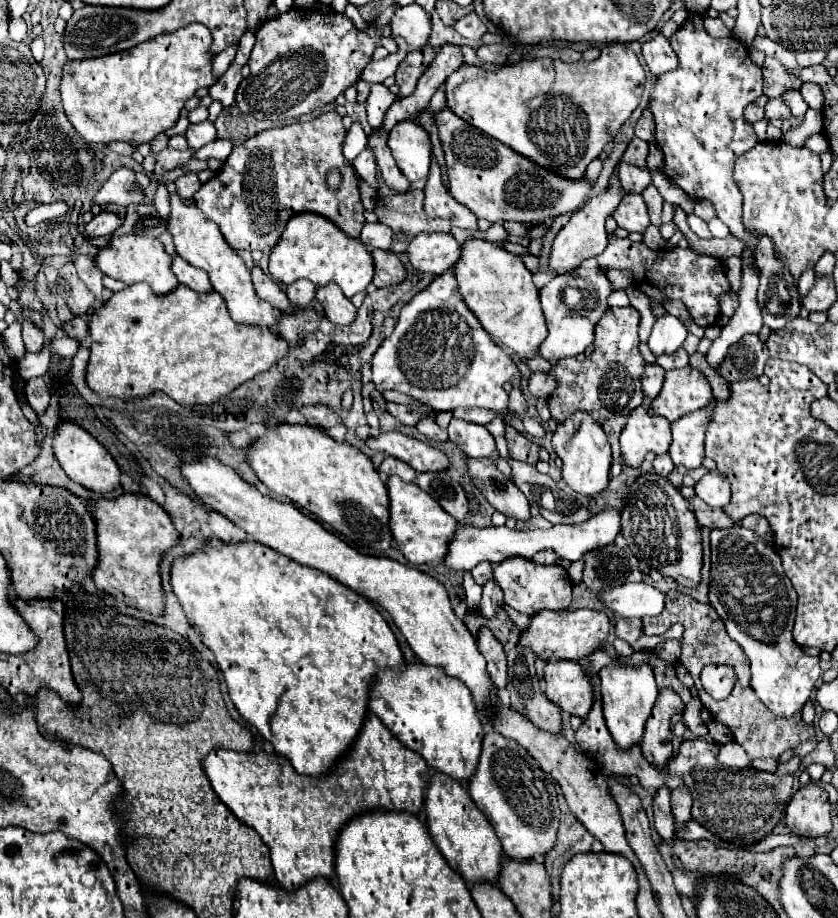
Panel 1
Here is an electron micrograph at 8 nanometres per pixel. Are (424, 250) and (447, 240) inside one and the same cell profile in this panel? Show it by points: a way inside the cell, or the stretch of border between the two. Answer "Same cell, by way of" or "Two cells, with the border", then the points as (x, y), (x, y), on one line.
Same cell, by way of (424, 246)

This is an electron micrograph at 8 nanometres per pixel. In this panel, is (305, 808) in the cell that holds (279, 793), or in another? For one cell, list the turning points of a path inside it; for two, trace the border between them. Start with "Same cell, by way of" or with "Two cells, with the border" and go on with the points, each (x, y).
Same cell, by way of (285, 790)

